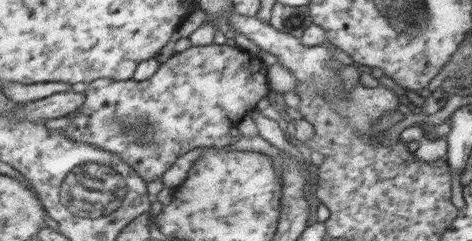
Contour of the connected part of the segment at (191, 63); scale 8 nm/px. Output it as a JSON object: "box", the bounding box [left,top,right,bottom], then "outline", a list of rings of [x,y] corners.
{"box":[61,42,270,184],"outline":[[[232,42],[193,45],[161,63],[157,72],[147,80],[136,81],[131,78],[113,81],[104,78],[89,83],[85,92],[82,92],[85,95],[83,106],[75,110],[71,123],[61,131],[73,141],[97,145],[119,155],[147,184],[162,177],[177,158],[189,150],[199,146],[222,148],[232,144],[235,139],[229,130],[253,112],[257,102],[270,90],[267,71],[268,68],[261,59]]]}

